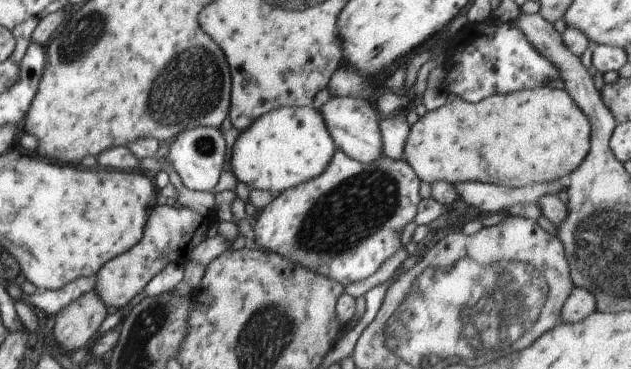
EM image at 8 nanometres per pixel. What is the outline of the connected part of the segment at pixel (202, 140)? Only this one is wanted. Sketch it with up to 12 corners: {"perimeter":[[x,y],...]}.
{"perimeter":[[217,128],[183,130],[165,158],[186,188],[212,191],[225,170]]}

